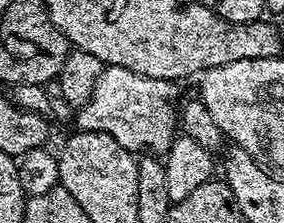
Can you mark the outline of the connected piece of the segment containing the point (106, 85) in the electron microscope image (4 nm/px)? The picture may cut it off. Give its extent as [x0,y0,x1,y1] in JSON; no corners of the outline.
[76,66,179,153]

